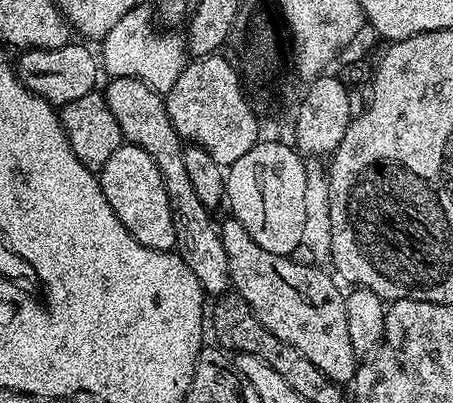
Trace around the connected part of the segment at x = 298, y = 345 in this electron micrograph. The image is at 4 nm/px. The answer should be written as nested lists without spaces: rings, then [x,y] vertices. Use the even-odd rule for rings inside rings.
[[[228,218],[219,229],[228,255],[231,287],[235,295],[242,297],[250,310],[254,310],[258,322],[262,322],[274,338],[282,338],[282,342],[290,342],[294,350],[306,354],[306,358],[334,383],[344,386],[355,380],[358,357],[354,346],[350,346],[350,333],[346,330],[346,302],[345,293],[340,292],[341,285],[312,264],[299,264],[292,256],[262,250],[262,246],[246,234],[242,222],[235,218]]]

